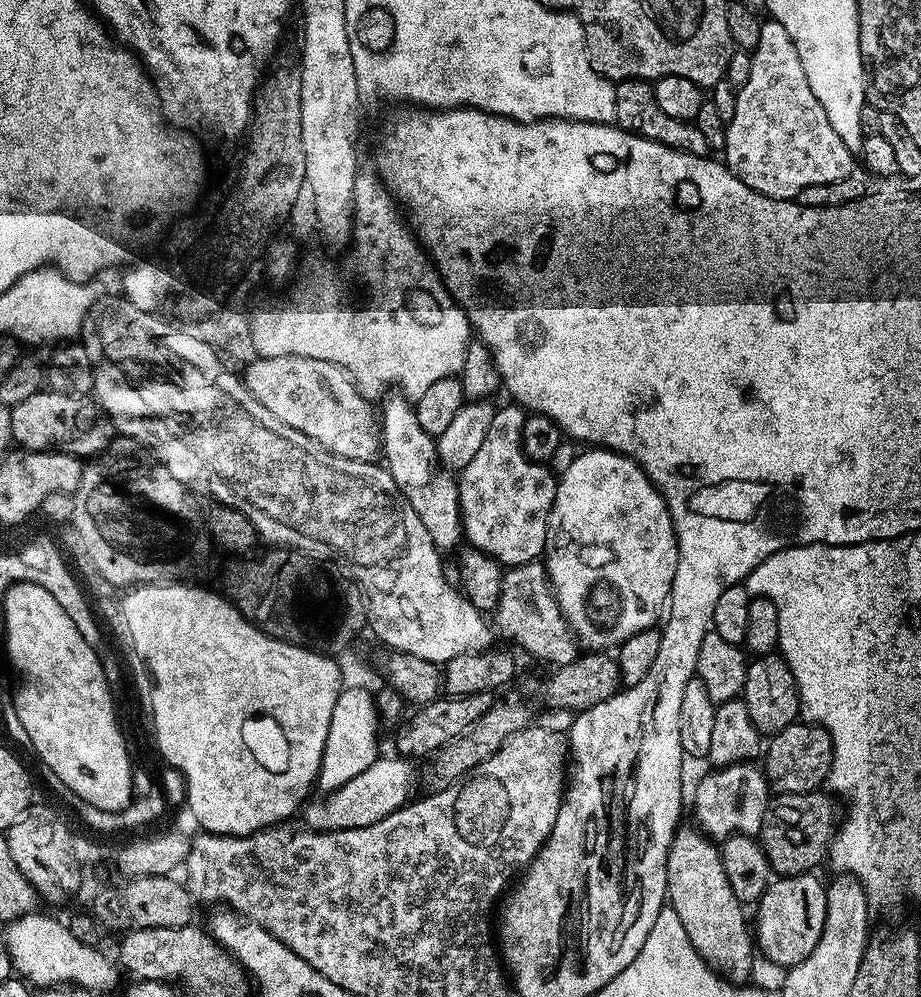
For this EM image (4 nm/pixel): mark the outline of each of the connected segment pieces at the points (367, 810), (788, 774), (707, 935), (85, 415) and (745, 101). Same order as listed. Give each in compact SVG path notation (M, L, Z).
M377 758L369 768L362 770L362 774L358 774L358 778L350 778L350 782L346 782L338 790L321 795L319 797L321 800L314 801L315 799L313 799L303 809L303 812L305 811L304 820L308 823L305 825L318 832L361 828L370 826L403 808L413 795L411 792L412 787L416 784L416 776L412 773L413 761L411 759L395 759Z
M797 722L786 726L767 741L762 752L762 767L768 787L773 793L814 792L827 781L832 765L832 739L825 728Z
M677 827L676 836L668 848L667 903L678 914L686 934L690 934L694 950L698 950L709 966L733 981L747 981L744 979L752 972L754 936L749 921L748 924L744 921L745 909L740 900L734 898L730 882L726 882L719 847L699 827L684 827Z
M41 390L12 409L12 439L24 450L59 450L81 458L92 458L108 447L113 436L114 425L108 413L87 395Z
M771 18L765 19L760 26L758 46L750 55L750 78L746 78L737 91L734 118L727 122L724 130L723 163L739 180L746 182L750 190L779 200L796 200L799 192L807 188L820 188L823 184L846 179L852 172L854 153L838 138L830 126L830 118L826 118L826 110L822 110L818 98L814 98L814 90L810 90L810 82L806 82L806 70L802 70L802 58L798 58L798 50L794 50L786 26Z

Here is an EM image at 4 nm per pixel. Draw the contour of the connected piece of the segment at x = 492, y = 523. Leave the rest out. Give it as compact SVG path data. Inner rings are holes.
M515 402L499 405L494 418L490 418L490 430L486 430L486 439L472 461L459 469L458 485L460 489L460 514L463 524L463 539L469 545L492 556L501 566L525 564L531 560L540 560L548 546L548 519L554 506L557 477L552 476L548 464L539 464L528 459L522 450L522 426L525 409Z

